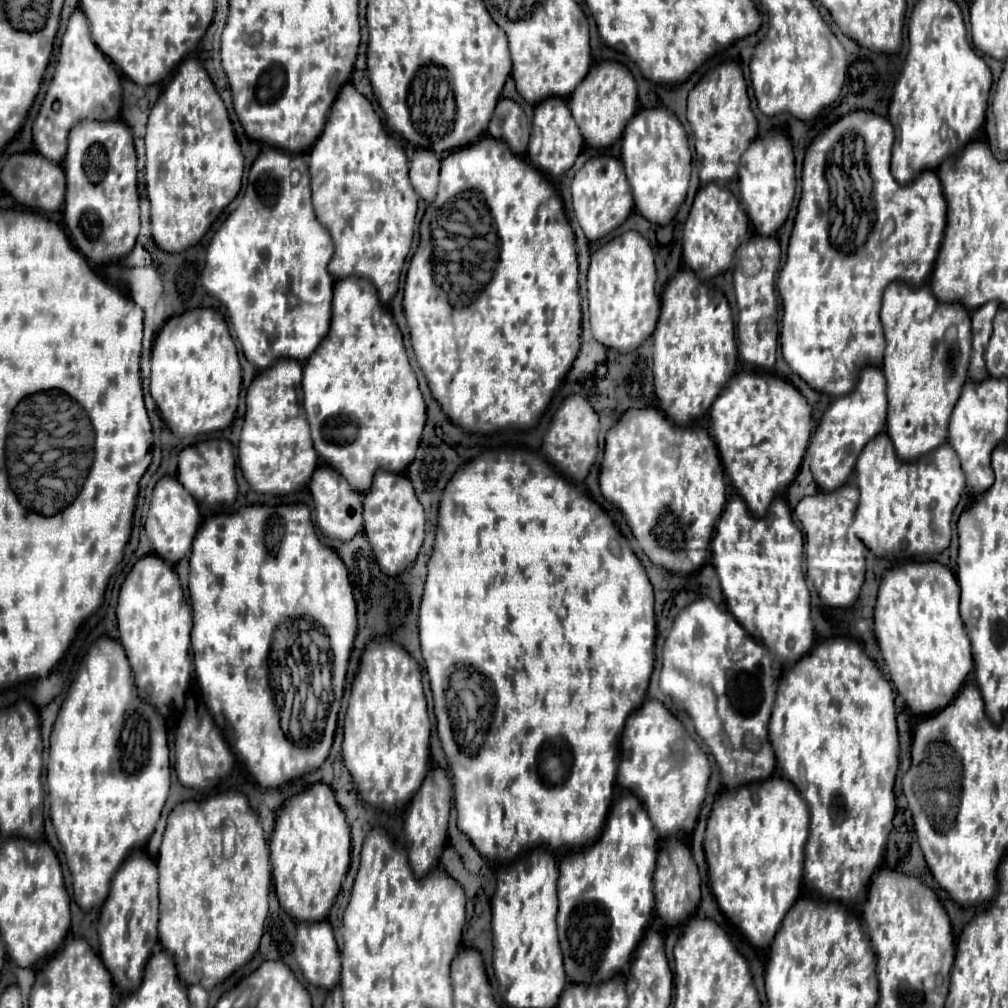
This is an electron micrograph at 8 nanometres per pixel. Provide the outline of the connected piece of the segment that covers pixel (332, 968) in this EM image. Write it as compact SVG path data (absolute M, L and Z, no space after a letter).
M324 922L298 924L294 956L304 978L318 988L332 990L340 982L340 954L332 926Z

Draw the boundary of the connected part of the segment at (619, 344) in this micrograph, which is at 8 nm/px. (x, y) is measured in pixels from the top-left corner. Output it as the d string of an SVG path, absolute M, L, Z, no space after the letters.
M624 232L592 254L588 268L588 308L592 336L618 354L634 352L652 336L660 314L660 300L654 290L656 268L650 244L638 232Z

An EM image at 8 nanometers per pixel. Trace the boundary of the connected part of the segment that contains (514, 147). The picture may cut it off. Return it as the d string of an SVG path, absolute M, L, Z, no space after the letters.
M502 98L494 110L488 134L496 140L504 140L516 156L522 156L530 136L528 118L514 100Z

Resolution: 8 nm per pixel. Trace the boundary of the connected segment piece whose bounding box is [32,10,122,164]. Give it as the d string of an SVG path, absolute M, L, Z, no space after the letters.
M76 10L68 20L68 28L62 36L62 46L60 46L54 78L50 82L44 104L32 126L34 146L46 160L60 164L66 156L68 134L78 122L118 120L120 108L122 108L120 76L114 64L110 64L110 60L106 60L106 56L102 56L102 52L94 48L88 20L82 10Z

